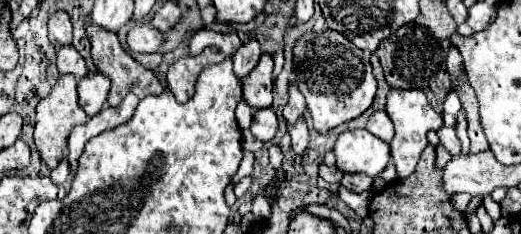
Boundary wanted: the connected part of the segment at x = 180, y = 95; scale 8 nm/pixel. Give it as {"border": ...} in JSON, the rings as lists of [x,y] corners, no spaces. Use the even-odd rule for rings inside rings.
{"border":[[[213,46],[205,48],[199,56],[179,58],[167,70],[167,88],[173,92],[173,96],[179,102],[187,102],[193,96],[195,82],[197,82],[197,76],[201,74],[203,66],[219,64],[223,60],[225,60],[225,54],[221,50],[215,50]]]}

